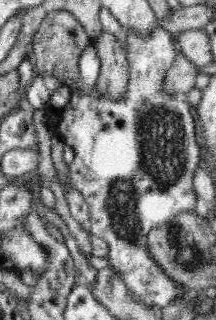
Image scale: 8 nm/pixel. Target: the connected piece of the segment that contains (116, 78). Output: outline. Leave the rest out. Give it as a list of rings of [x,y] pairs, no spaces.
[[[99,33],[95,44],[100,61],[100,73],[96,91],[106,99],[123,99],[130,81],[127,49],[115,36]]]

